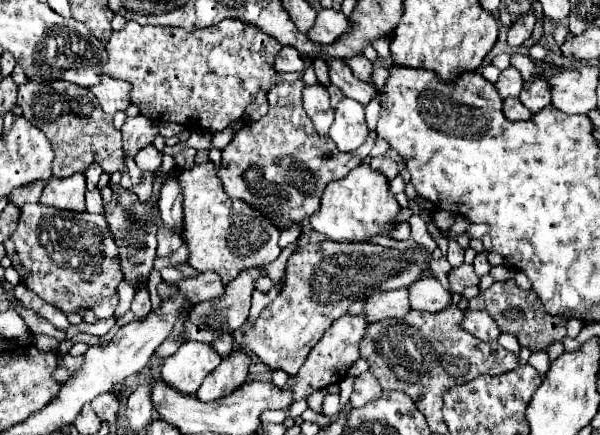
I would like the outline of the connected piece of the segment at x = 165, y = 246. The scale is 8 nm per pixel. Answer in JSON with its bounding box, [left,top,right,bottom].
[17,80,183,257]

